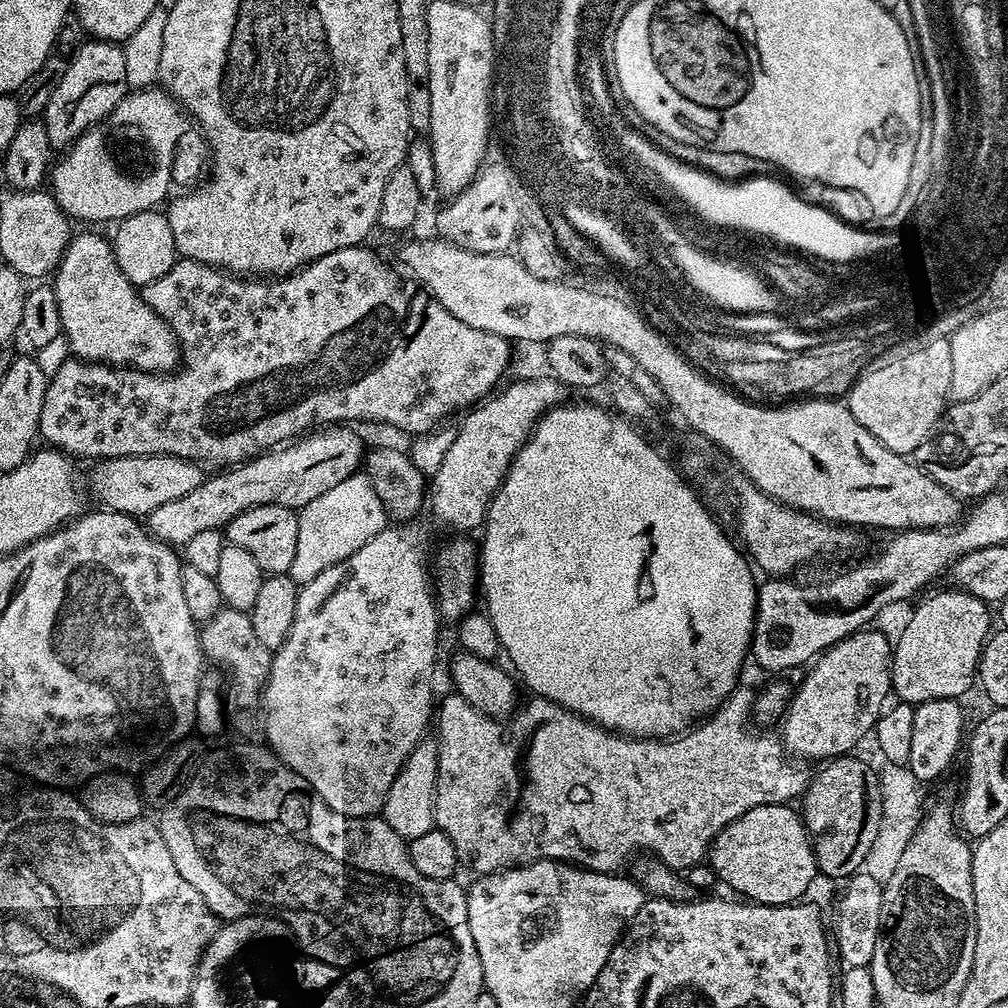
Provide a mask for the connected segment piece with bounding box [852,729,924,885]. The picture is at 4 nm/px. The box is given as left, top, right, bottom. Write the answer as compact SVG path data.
M875 729L862 734L861 740L857 741L857 745L852 747L852 754L863 766L872 770L877 768L880 776L878 777L878 783L884 817L879 820L878 835L874 838L871 853L864 860L863 869L875 881L885 885L895 873L895 867L898 866L903 851L909 845L910 838L913 837L923 817L922 802L924 794L922 788L924 788L924 784L923 781L914 777L913 772L907 768L907 765L890 762L890 758L882 751L882 745L879 744Z

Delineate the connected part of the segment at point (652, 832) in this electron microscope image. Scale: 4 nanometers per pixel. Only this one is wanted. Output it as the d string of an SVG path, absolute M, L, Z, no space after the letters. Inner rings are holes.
M744 686L737 687L732 695L727 696L724 703L707 717L703 722L697 723L695 726L688 729L686 732L681 732L671 738L641 738L639 736L626 736L618 732L610 732L606 728L601 728L599 724L594 724L592 721L587 720L584 716L579 716L577 712L572 712L568 708L563 708L562 705L556 704L553 700L542 700L539 698L532 698L528 705L525 703L511 718L500 719L495 716L487 716L484 712L480 712L474 706L470 706L470 702L466 702L466 698L455 694L449 694L444 701L439 701L438 704L438 724L440 720L440 736L438 735L438 747L440 753L438 754L438 778L436 779L436 822L435 827L442 829L445 834L450 838L450 842L454 842L454 850L458 850L458 858L461 865L470 867L476 871L476 874L487 874L489 872L501 872L504 868L518 868L522 864L532 864L535 860L562 860L566 864L574 864L581 868L589 868L591 872L615 872L619 873L624 870L624 867L637 854L651 854L655 859L661 860L666 866L675 868L677 870L687 870L694 865L701 863L709 855L712 843L716 840L716 835L719 834L726 826L730 826L730 822L734 822L738 818L742 818L742 814L746 814L746 810L754 810L758 806L766 806L767 804L788 804L792 799L803 797L804 792L807 791L810 783L810 772L807 772L790 755L787 748L784 746L783 739L779 735L776 736L772 730L761 730L754 723L753 704L756 701L756 692L753 689L744 688Z

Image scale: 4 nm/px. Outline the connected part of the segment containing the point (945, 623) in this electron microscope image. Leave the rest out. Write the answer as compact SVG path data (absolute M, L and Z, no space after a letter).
M963 590L951 591L936 592L933 596L925 595L925 600L913 610L912 617L905 622L900 637L895 637L892 649L892 692L897 701L915 706L934 698L964 698L972 684L974 688L977 683L980 651L984 649L984 642L990 635L994 616L989 605L974 594Z

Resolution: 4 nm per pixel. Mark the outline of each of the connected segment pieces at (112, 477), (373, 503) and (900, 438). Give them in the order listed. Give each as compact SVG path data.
M154 454L153 456L109 456L101 459L90 472L90 492L101 500L105 509L125 512L127 516L146 518L158 506L183 498L190 490L198 490L206 472L195 460Z
M355 474L331 487L321 497L316 497L298 515L298 550L294 550L294 562L290 562L287 575L298 586L309 584L326 566L350 558L354 550L366 546L384 528L389 527L390 517L384 509L382 498L368 481L367 475Z
M931 338L924 347L915 347L910 342L893 343L860 371L860 377L853 382L851 388L847 389L846 403L850 414L854 414L854 418L858 418L858 422L862 422L862 426L866 426L866 430L870 430L870 434L874 434L878 442L882 442L882 446L894 450L894 454L899 456L911 457L915 454L918 446L922 446L924 439L940 423L944 409L949 403L950 354L938 354L934 350L936 346L938 346L938 338Z

